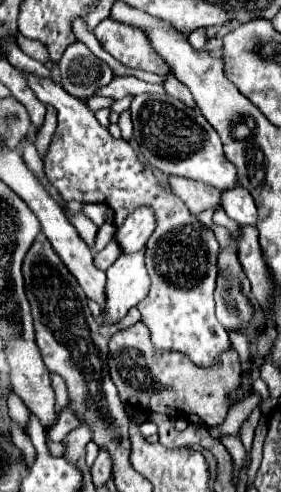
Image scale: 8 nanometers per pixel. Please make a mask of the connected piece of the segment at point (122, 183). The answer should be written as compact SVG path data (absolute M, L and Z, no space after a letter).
M35 75L25 77L37 99L57 109L57 131L43 157L43 173L59 191L65 205L69 201L105 203L113 209L115 227L139 207L153 209L157 227L149 237L145 251L151 289L137 305L141 321L149 327L155 347L185 353L193 363L209 367L217 355L231 349L229 335L215 317L213 291L219 273L217 257L221 247L213 231L201 225L177 195L163 189L153 171L139 161L133 147L123 139L113 139L83 101L69 95L51 79L39 79Z

